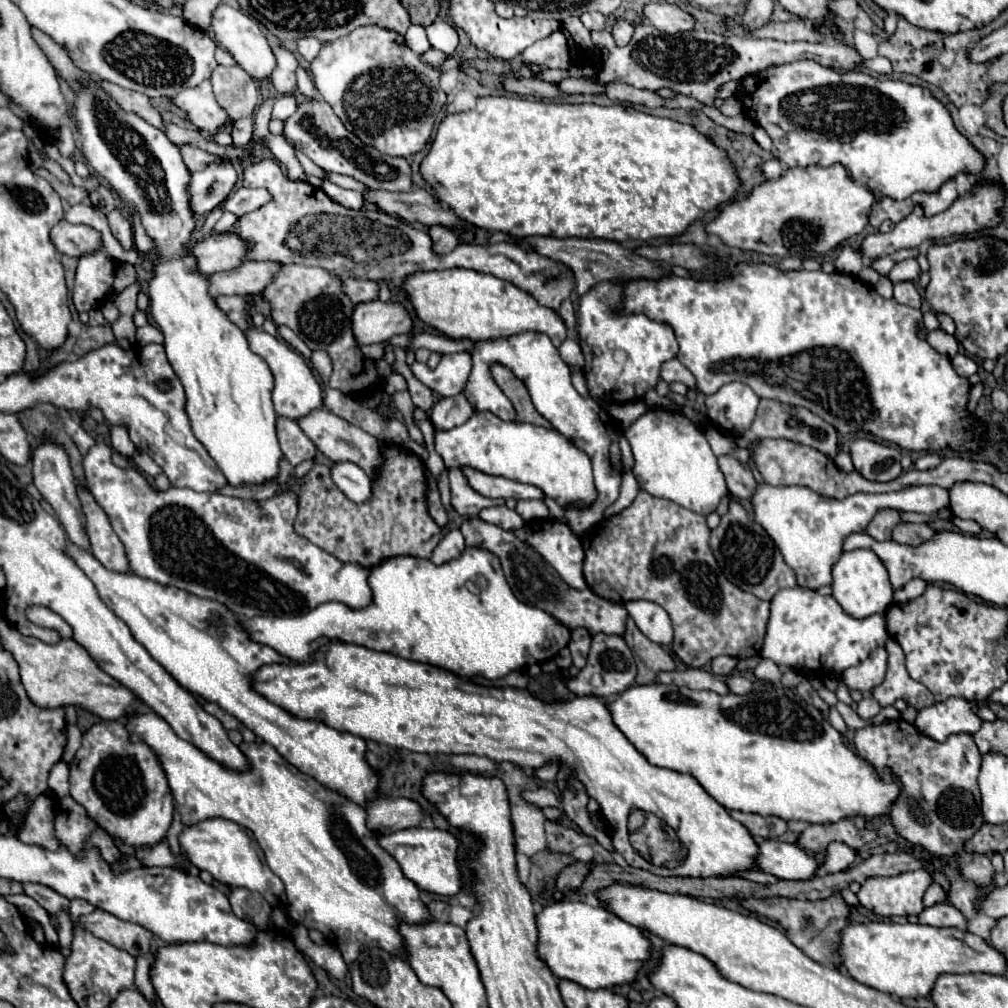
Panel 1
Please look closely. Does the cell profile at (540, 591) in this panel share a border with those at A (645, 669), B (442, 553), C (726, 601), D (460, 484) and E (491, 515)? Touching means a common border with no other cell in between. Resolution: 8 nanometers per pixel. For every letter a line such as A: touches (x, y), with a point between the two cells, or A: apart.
A: touches (625, 626)
B: touches (463, 535)
C: touches (603, 597)
D: touches (470, 516)
E: touches (494, 524)

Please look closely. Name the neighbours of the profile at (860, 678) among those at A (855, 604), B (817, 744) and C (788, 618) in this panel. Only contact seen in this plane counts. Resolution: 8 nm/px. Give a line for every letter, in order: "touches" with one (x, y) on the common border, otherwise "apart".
A: apart
B: apart
C: touches (861, 661)

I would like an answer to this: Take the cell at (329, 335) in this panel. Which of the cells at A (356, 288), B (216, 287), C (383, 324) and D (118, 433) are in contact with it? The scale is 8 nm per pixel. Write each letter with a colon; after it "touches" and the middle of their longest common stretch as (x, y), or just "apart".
A: touches (346, 293)
B: touches (272, 281)
C: touches (352, 328)
D: apart

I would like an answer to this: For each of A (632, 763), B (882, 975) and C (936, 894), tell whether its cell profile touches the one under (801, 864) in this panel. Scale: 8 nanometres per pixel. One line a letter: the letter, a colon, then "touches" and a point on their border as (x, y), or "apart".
A: touches (757, 856)
B: apart
C: apart

